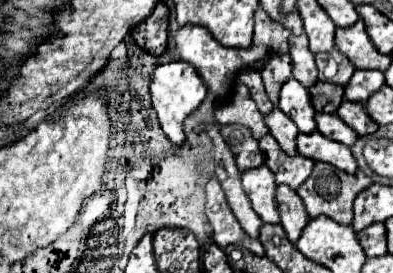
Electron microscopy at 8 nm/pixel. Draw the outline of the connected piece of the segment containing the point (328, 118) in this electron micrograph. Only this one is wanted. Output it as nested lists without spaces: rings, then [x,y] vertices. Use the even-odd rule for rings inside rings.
[[[315,114],[315,122],[317,122],[317,132],[345,146],[353,146],[355,140],[359,138],[357,132],[353,132],[353,128],[349,128],[337,114]]]

